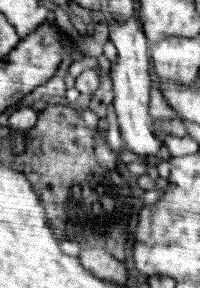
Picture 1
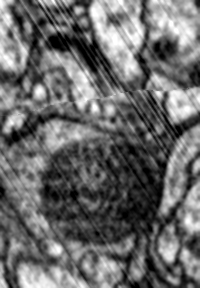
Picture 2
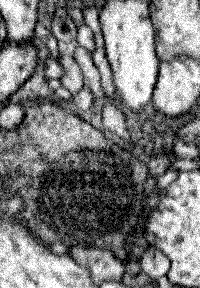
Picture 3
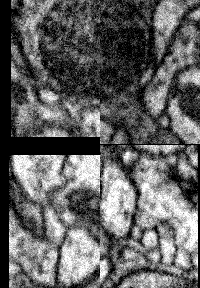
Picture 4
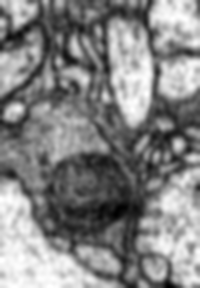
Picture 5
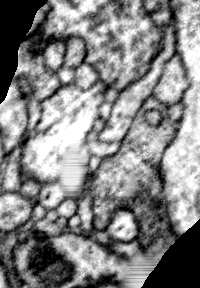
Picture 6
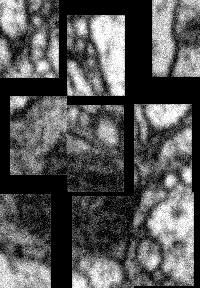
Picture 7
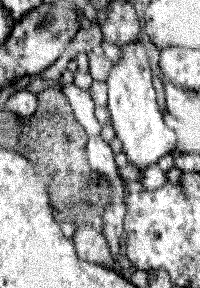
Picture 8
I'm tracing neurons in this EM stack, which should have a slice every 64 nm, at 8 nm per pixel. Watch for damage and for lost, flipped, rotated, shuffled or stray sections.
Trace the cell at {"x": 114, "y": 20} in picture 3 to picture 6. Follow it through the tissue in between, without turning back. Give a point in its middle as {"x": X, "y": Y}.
{"x": 68, "y": 116}

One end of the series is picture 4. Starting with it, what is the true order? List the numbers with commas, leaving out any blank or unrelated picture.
4, 2, 7, 3, 5, 1, 8, 6

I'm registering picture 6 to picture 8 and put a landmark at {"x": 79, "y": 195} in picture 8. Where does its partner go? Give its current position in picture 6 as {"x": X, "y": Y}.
{"x": 150, "y": 122}

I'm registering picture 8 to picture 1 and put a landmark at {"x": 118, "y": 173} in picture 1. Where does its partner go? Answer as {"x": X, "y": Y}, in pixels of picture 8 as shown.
{"x": 113, "y": 161}

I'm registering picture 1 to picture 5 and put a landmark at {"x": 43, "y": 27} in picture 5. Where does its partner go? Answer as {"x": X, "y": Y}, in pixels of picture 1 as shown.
{"x": 48, "y": 39}

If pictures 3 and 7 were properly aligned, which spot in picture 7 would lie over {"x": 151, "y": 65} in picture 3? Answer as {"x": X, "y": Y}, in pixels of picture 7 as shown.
{"x": 169, "y": 46}

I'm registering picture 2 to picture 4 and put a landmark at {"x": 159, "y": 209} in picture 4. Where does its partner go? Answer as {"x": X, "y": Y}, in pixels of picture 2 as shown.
{"x": 50, "y": 67}

